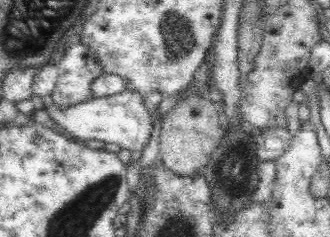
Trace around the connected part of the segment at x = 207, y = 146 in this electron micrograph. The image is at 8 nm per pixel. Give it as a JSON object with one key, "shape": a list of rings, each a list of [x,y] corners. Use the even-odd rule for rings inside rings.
{"shape":[[[200,95],[177,103],[160,122],[159,155],[162,164],[176,176],[192,176],[210,160],[212,151],[220,144],[224,130],[218,119],[218,108],[210,98]]]}

